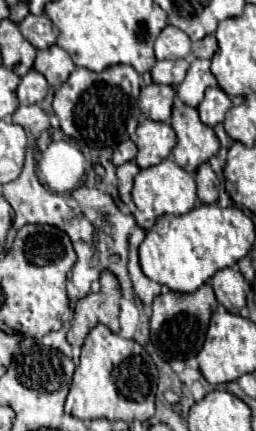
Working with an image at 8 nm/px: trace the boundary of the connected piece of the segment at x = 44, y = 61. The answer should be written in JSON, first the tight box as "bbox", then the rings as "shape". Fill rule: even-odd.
{"bbox":[34,45,74,87],"shape":[[[52,45],[48,49],[38,51],[36,61],[34,61],[34,69],[38,73],[42,73],[52,87],[58,87],[74,71],[74,63],[72,63],[70,55],[62,47]]]}

